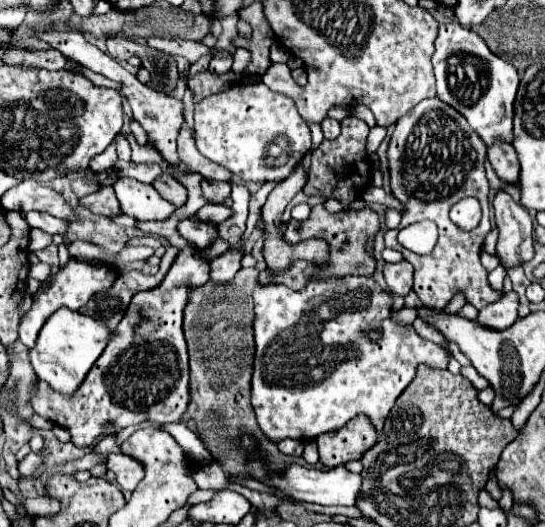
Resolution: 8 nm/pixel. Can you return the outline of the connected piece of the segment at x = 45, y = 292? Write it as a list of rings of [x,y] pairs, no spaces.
[[[69,260],[65,268],[59,268],[57,274],[51,274],[49,276],[49,286],[41,284],[35,298],[33,298],[33,306],[29,312],[23,314],[21,318],[21,324],[19,324],[19,340],[27,346],[27,348],[33,348],[35,344],[35,338],[41,330],[41,326],[45,324],[45,318],[51,316],[51,312],[55,312],[57,308],[61,306],[67,306],[71,310],[79,310],[81,306],[85,306],[89,302],[91,296],[103,292],[103,290],[109,290],[111,284],[115,282],[117,274],[105,266],[105,264],[89,264],[89,262],[79,262],[79,260]]]

